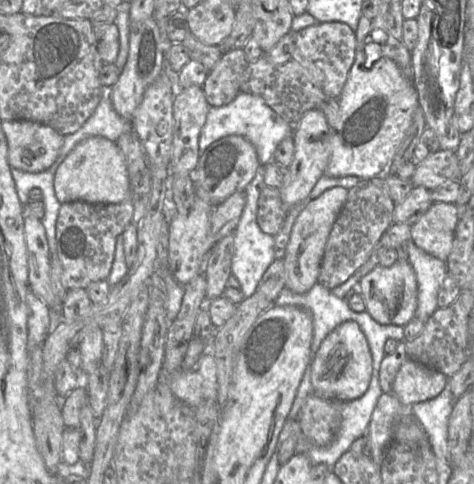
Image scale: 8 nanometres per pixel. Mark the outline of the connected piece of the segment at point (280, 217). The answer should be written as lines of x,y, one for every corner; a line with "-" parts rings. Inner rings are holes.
264,187
257,201
257,224
260,230
275,236
281,229
287,215
278,188

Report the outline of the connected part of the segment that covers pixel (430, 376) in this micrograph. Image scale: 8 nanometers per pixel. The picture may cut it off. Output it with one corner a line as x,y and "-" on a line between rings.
407,358
395,376
391,393
402,404
413,405
438,396
448,381
443,373

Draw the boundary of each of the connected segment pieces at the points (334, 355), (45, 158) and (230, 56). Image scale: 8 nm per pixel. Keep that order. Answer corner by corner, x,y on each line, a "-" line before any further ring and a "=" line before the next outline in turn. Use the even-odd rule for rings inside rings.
347,321
335,328
321,343
311,368
314,393
345,402
360,398
367,391
372,376
372,355
359,325
=
28,120
1,122
7,140
10,168
28,172
43,172
57,159
64,136
54,128
=
243,49
223,52
220,60
208,72
202,86
209,106
224,106
235,99
240,93
240,81
247,65

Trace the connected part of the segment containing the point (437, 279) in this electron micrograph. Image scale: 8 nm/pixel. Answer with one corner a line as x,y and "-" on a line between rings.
413,241
408,242
408,254
418,288
415,318
427,322
438,309
438,293
448,273
447,263
426,253

